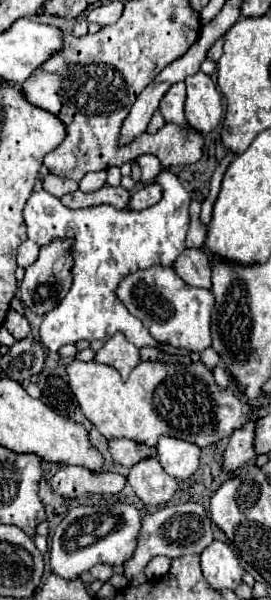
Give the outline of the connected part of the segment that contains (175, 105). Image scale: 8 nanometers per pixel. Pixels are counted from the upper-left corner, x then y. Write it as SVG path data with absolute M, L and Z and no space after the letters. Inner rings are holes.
M180 81L180 83L174 83L162 97L158 111L166 123L176 123L180 127L188 127L188 121L184 117L184 91L186 91L184 81Z

